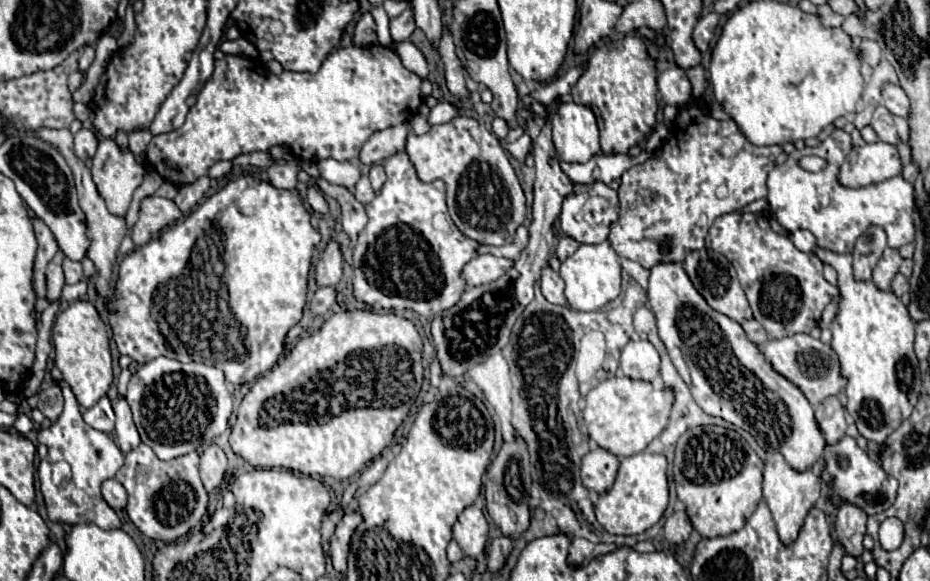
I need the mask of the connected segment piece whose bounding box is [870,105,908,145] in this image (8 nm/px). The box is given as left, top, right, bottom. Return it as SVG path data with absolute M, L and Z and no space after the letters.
M878 105L876 109L874 109L874 115L872 115L872 123L870 123L872 127L874 127L874 131L878 133L878 137L882 139L882 141L886 141L886 143L898 143L898 139L904 139L906 141L906 133L904 133L904 129L900 127L900 131L898 131L898 127L896 127L896 121L894 121L894 115L890 113L890 111L886 111L886 107L882 107L882 105Z

